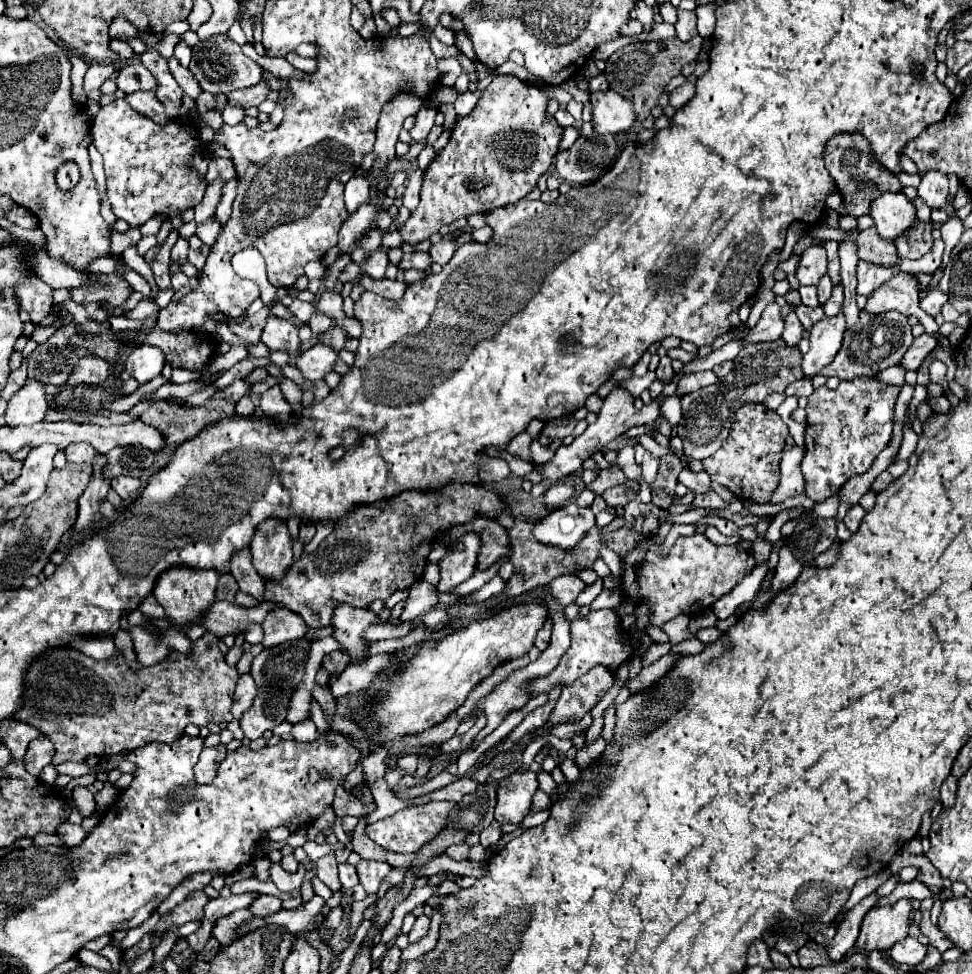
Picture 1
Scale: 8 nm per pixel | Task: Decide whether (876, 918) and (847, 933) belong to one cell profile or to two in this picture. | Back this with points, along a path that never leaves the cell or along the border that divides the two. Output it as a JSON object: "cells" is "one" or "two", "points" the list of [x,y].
{"cells":"two","points":[[854,948],[855,941],[857,940],[857,937],[860,933],[860,928],[863,919],[865,918],[865,915],[875,906]]}

